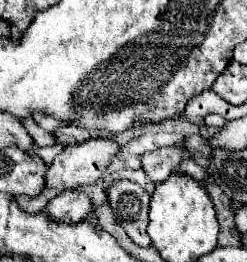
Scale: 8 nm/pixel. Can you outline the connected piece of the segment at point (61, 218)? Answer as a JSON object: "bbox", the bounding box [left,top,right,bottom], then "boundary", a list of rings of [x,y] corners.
{"bbox":[44,191,92,225],"boundary":[[[66,191],[60,197],[54,197],[44,209],[44,213],[52,221],[66,225],[82,221],[86,215],[90,215],[90,211],[92,211],[90,199],[78,191]]]}

